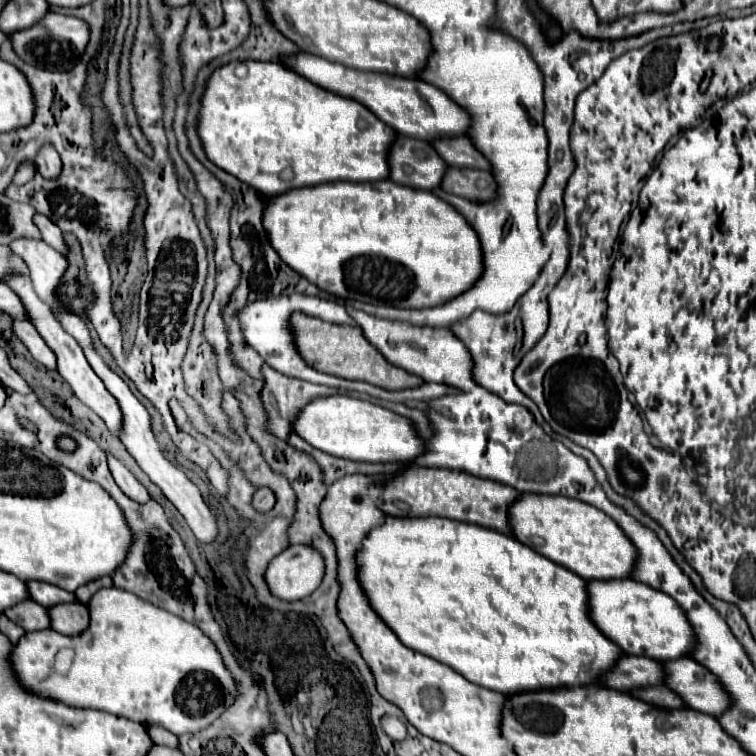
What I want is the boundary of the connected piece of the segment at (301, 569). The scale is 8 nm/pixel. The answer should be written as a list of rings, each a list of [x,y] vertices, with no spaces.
[[[286,547],[266,569],[266,583],[274,597],[300,601],[322,583],[324,559],[312,547]]]

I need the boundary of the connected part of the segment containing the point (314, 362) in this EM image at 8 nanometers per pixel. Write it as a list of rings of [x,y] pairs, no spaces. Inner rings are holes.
[[[294,311],[292,317],[290,317],[290,331],[294,335],[292,339],[294,339],[294,345],[296,345],[298,353],[316,371],[336,375],[336,377],[344,377],[344,379],[354,379],[354,381],[366,381],[370,385],[376,385],[376,387],[382,387],[382,389],[388,389],[388,391],[410,389],[410,387],[422,385],[422,379],[418,379],[416,375],[388,363],[384,359],[384,355],[380,351],[376,351],[366,341],[360,327],[330,325],[322,319],[308,317],[300,311]]]

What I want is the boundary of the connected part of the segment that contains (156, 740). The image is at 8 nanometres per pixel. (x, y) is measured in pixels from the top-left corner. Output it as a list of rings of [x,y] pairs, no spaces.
[[[146,725],[146,733],[152,739],[154,745],[168,745],[168,747],[178,747],[178,739],[174,735],[170,735],[170,731],[166,731],[164,727],[158,725]]]

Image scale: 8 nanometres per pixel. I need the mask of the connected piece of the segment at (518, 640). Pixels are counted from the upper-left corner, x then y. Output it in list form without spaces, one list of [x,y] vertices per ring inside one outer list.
[[[384,517],[380,525],[376,525],[368,535],[362,549],[356,553],[358,563],[358,583],[362,585],[362,591],[366,593],[370,607],[382,617],[386,625],[390,625],[396,633],[396,637],[408,647],[422,655],[428,655],[454,671],[458,671],[462,677],[470,679],[476,685],[482,685],[486,689],[512,695],[522,691],[536,691],[536,689],[554,689],[554,687],[566,687],[566,685],[590,685],[598,681],[598,675],[602,671],[608,671],[614,665],[614,659],[622,655],[622,651],[606,637],[600,635],[592,619],[588,617],[588,593],[586,593],[586,581],[572,571],[566,571],[566,567],[552,563],[550,559],[538,555],[534,549],[518,543],[514,537],[502,535],[498,531],[490,531],[478,525],[470,523],[458,523],[452,519],[442,517]]]

